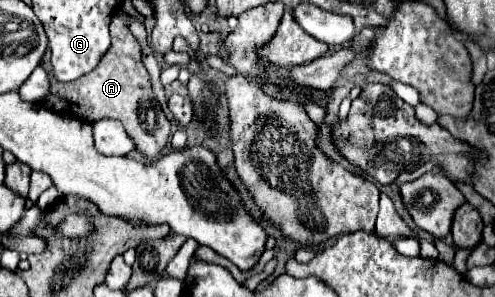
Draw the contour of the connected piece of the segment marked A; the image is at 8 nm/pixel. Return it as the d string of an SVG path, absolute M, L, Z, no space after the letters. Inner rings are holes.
M114 16L114 20L110 22L110 36L112 44L102 56L100 64L92 72L80 76L70 84L58 82L52 74L52 66L42 62L42 68L50 78L50 90L44 96L44 108L58 114L76 116L80 120L86 120L88 124L102 118L116 118L136 142L136 150L140 150L148 158L156 158L168 142L170 122L162 112L160 102L154 98L150 74L142 64L142 46L134 38L122 16Z

